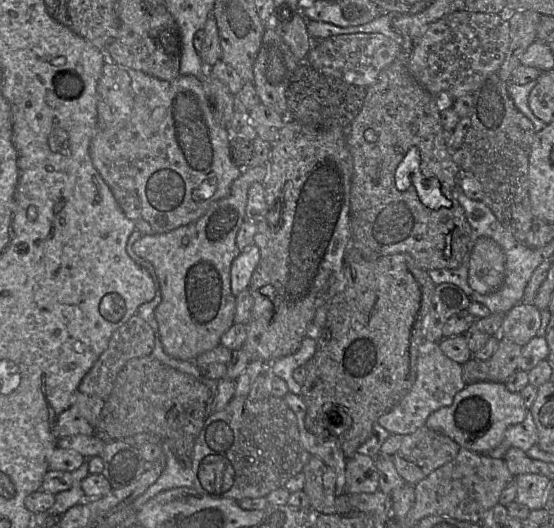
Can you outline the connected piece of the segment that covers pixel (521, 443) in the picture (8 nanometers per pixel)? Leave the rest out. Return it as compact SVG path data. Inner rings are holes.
M528 409L522 422L508 427L503 442L497 448L484 455L491 458L503 458L510 447L520 448L527 453L537 443L538 430L530 409Z

